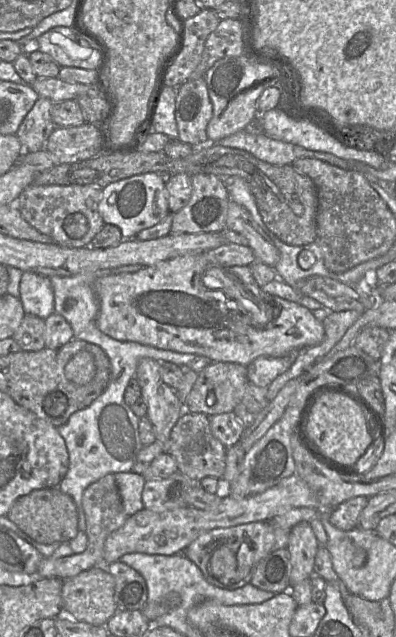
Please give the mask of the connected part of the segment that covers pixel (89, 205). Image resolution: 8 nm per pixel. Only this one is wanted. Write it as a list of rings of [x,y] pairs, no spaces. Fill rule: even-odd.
[[[29,185],[17,198],[16,207],[35,229],[49,236],[54,243],[68,248],[90,247],[94,236],[105,225],[98,205],[102,198],[99,185]]]

